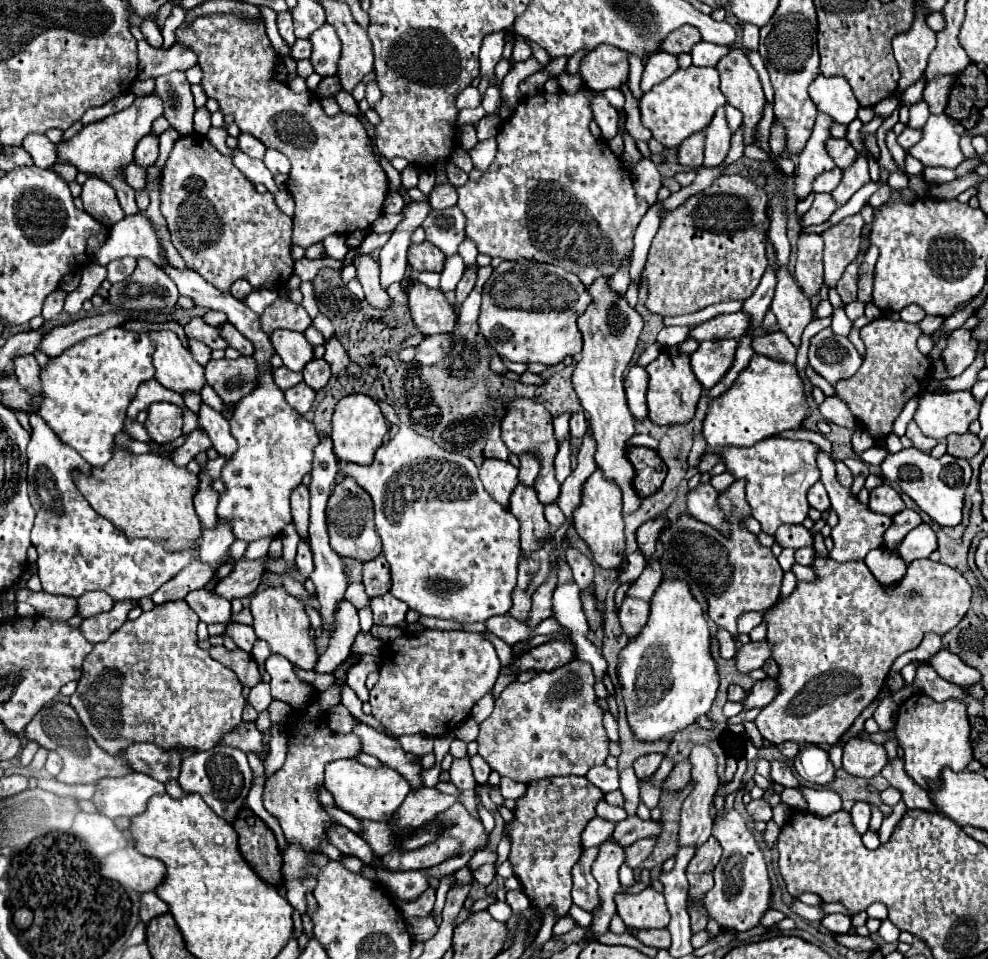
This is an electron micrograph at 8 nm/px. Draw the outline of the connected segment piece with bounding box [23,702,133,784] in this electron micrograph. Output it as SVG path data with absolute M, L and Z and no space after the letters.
M53 702L51 706L41 708L41 712L37 712L33 716L33 720L27 724L23 734L29 742L37 742L45 750L55 750L63 758L63 770L57 776L57 782L63 782L63 784L93 784L93 782L97 782L101 778L107 778L107 776L121 778L121 776L133 772L133 768L123 758L119 760L119 758L109 756L107 752L103 752L91 740L91 736L87 736L87 730L83 728L83 724L77 718L71 704Z

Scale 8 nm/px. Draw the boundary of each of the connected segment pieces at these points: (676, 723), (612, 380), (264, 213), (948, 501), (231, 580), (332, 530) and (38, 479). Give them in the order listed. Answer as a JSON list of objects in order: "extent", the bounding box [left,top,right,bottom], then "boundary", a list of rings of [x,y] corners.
[{"extent":[619,578,717,742],"boundary":[[[665,578],[651,598],[651,614],[635,640],[619,654],[619,680],[633,734],[643,742],[671,738],[697,716],[707,714],[717,688],[717,662],[711,656],[711,634],[701,604],[681,578]]]},{"extent":[573,278,643,514],"boundary":[[[599,278],[587,290],[593,296],[593,304],[577,320],[579,330],[583,334],[583,352],[581,352],[581,358],[579,358],[579,362],[575,366],[575,372],[573,372],[573,386],[575,386],[575,392],[577,392],[579,400],[581,400],[581,406],[585,408],[585,412],[589,416],[591,434],[593,434],[593,440],[597,442],[595,464],[603,472],[605,478],[609,478],[611,482],[615,482],[621,488],[623,514],[631,514],[631,512],[635,512],[641,506],[641,496],[633,488],[635,472],[633,472],[631,462],[625,456],[627,454],[627,440],[635,434],[635,418],[631,416],[629,406],[627,406],[627,398],[625,398],[625,390],[623,390],[623,372],[625,372],[629,360],[633,358],[641,328],[643,328],[643,318],[627,304],[627,300],[623,296],[617,296],[617,294],[611,292],[609,282],[605,278]]]},{"extent":[159,132,293,292],"boundary":[[[191,132],[173,144],[173,150],[163,168],[159,196],[161,212],[169,224],[173,246],[179,250],[187,266],[201,274],[215,288],[229,292],[237,278],[247,278],[253,288],[281,290],[291,278],[293,260],[289,250],[293,220],[277,208],[275,196],[271,192],[259,194],[247,176],[233,164],[233,160],[211,146],[207,136]]]},{"extent":[881,448,971,526],"boundary":[[[909,448],[897,454],[887,454],[887,458],[881,462],[881,470],[891,484],[907,492],[917,502],[917,506],[923,512],[927,512],[935,522],[939,522],[941,526],[961,524],[965,490],[971,482],[971,466],[967,460],[953,458],[949,454],[941,458],[933,458],[917,448]]]},{"extent":[215,556,269,600],"boundary":[[[269,556],[259,558],[259,560],[247,560],[247,558],[237,560],[231,574],[215,586],[215,592],[229,600],[251,596],[261,584],[261,578],[267,570],[265,568],[267,562],[269,562]]]},{"extent":[327,478,381,562],"boundary":[[[345,478],[341,484],[333,488],[333,494],[327,504],[327,526],[329,526],[329,536],[331,536],[331,548],[339,556],[369,562],[381,554],[381,540],[373,526],[371,498],[355,480]]]},{"extent":[27,414,195,600],"boundary":[[[29,414],[29,420],[33,432],[27,445],[28,492],[37,512],[31,544],[39,554],[37,576],[41,578],[43,592],[79,598],[89,590],[103,590],[113,600],[139,600],[151,596],[195,558],[191,550],[169,554],[151,540],[129,540],[119,528],[99,516],[83,498],[73,478],[73,472],[91,474],[91,464],[73,452],[71,446],[61,444],[37,414]]]}]

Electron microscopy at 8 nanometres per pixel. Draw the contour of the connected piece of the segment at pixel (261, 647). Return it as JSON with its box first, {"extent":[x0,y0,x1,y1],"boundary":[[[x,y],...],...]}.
{"extent":[251,640,271,664],"boundary":[[[257,640],[255,646],[253,646],[253,652],[251,652],[251,654],[253,654],[253,658],[255,658],[257,664],[263,664],[263,662],[267,660],[267,656],[271,654],[271,650],[269,650],[269,646],[267,646],[265,640],[263,640],[263,642]]]}

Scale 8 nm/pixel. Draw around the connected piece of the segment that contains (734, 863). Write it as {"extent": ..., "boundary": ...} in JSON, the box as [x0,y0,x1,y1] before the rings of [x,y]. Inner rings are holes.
{"extent":[701,796,773,932],"boundary":[[[715,796],[715,810],[717,810],[717,816],[713,820],[711,836],[717,838],[717,842],[721,844],[723,856],[713,872],[715,884],[705,894],[701,904],[705,908],[707,918],[715,920],[723,930],[747,932],[755,928],[761,922],[763,914],[771,908],[773,886],[769,880],[765,854],[759,848],[753,832],[747,828],[747,822],[743,820],[743,816],[735,808],[725,810],[725,796]]]}

